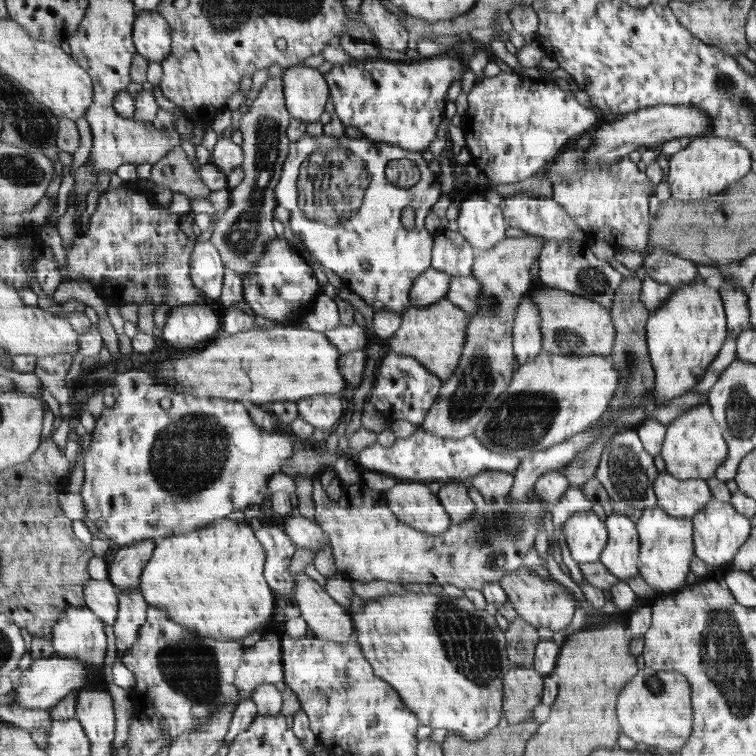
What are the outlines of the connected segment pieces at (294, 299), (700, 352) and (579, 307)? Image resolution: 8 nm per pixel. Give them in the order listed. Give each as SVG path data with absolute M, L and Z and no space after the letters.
M285 238L271 240L267 244L267 252L261 255L263 255L263 258L257 262L257 266L250 273L251 275L243 275L244 301L253 309L255 314L264 319L280 324L295 324L305 316L306 310L313 306L317 296L322 294L322 285L315 278L315 268L311 267L304 254Z
M702 280L681 284L675 287L661 306L650 313L645 324L646 349L654 372L653 404L665 404L677 396L686 394L689 388L704 376L709 364L720 352L727 338L727 317L718 289L705 285Z
M536 286L530 293L541 312L543 349L562 355L611 356L617 336L612 310L570 292Z

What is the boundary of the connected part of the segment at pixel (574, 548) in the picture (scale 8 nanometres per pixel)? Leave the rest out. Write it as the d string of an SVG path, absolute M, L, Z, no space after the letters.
M593 510L575 513L563 524L563 532L572 559L581 564L601 560L609 543L606 520Z

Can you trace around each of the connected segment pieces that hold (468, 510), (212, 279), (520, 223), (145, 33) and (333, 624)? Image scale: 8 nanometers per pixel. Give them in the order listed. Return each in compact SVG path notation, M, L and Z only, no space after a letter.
M447 483L436 490L436 493L450 514L453 525L467 523L477 511L477 506L463 483Z
M210 240L198 242L191 258L191 279L211 301L218 301L224 290L226 266Z
M519 191L516 194L503 196L502 198L501 209L503 209L508 226L519 228L527 234L541 235L547 240L575 240L579 244L584 244L585 240L587 240L588 233L584 231L584 228L579 227L575 223L575 219L553 197L541 199L532 196L528 192Z
M157 10L138 11L134 44L147 61L162 64L172 54L172 29L168 20Z
M305 572L296 574L295 580L292 600L296 601L295 605L313 636L337 642L347 642L355 637L356 626L348 608L339 604L325 587L309 578Z

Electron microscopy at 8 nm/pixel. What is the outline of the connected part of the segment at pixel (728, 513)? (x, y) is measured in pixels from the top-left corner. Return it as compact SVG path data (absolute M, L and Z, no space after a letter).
M709 500L705 508L693 516L692 520L693 549L696 550L696 558L713 568L719 568L733 559L739 546L749 537L752 528L751 521L741 513L737 513L731 504L717 500Z

